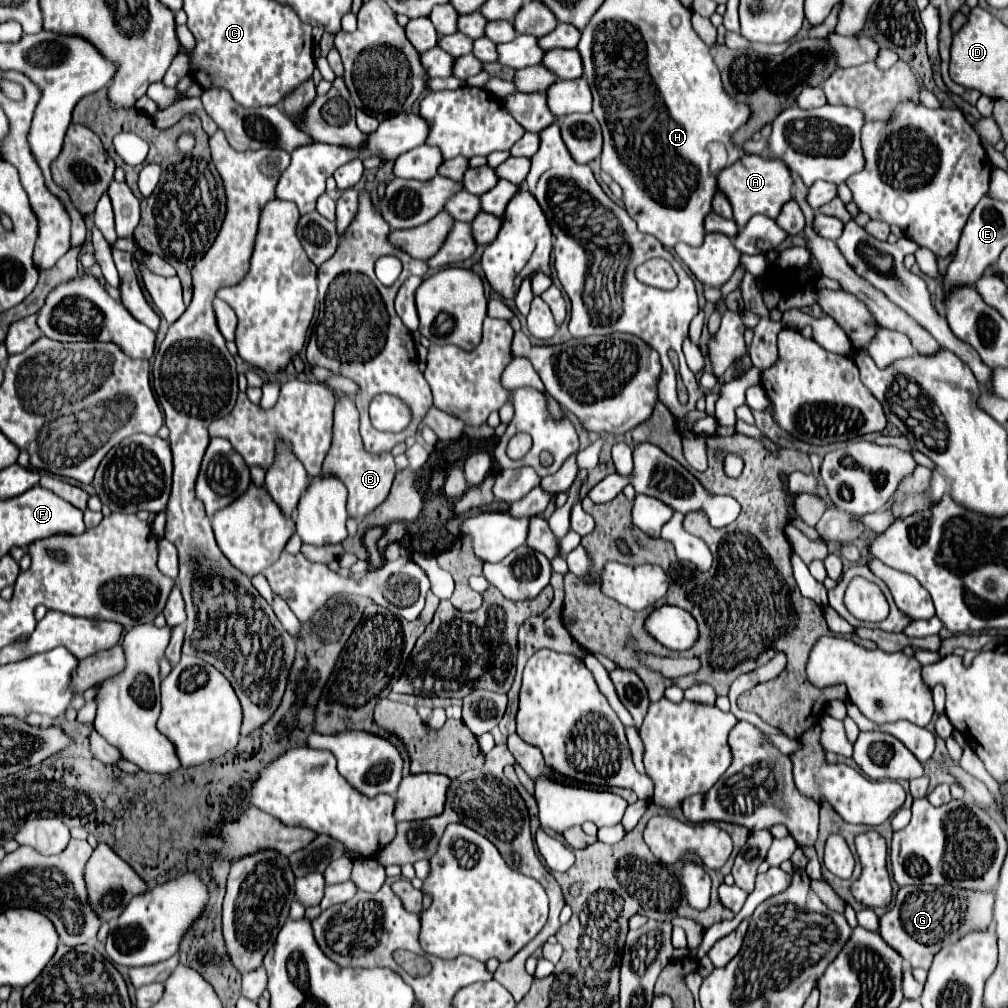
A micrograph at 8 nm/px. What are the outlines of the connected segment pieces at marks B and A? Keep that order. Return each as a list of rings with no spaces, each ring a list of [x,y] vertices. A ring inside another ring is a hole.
[[[347,395],[337,397],[335,405],[335,425],[333,425],[333,443],[323,463],[323,477],[337,477],[349,491],[347,497],[347,513],[353,519],[367,517],[373,509],[377,509],[389,495],[393,477],[397,473],[395,461],[391,453],[373,455],[367,453],[359,435],[359,413],[355,409],[355,403]]]
[[[745,155],[739,161],[735,161],[731,167],[725,167],[719,177],[719,189],[727,195],[727,199],[733,205],[733,213],[735,213],[735,221],[741,227],[747,225],[747,221],[757,215],[763,213],[767,217],[777,217],[781,213],[781,207],[791,201],[791,187],[793,187],[793,175],[789,171],[789,167],[773,157],[761,157],[761,155]]]

